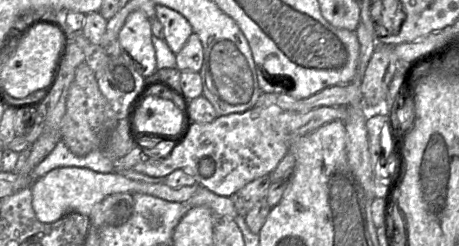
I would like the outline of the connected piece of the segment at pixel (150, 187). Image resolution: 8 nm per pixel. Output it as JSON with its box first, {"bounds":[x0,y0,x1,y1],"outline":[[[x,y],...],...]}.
{"bounds":[31,167,198,222],"outline":[[[59,167],[35,180],[31,185],[33,194],[32,204],[37,218],[41,222],[54,222],[71,212],[89,216],[94,205],[113,193],[128,192],[156,196],[171,202],[187,203],[194,195],[198,185],[171,188],[163,183],[147,183],[134,181],[121,173],[98,173],[88,168]]]}

